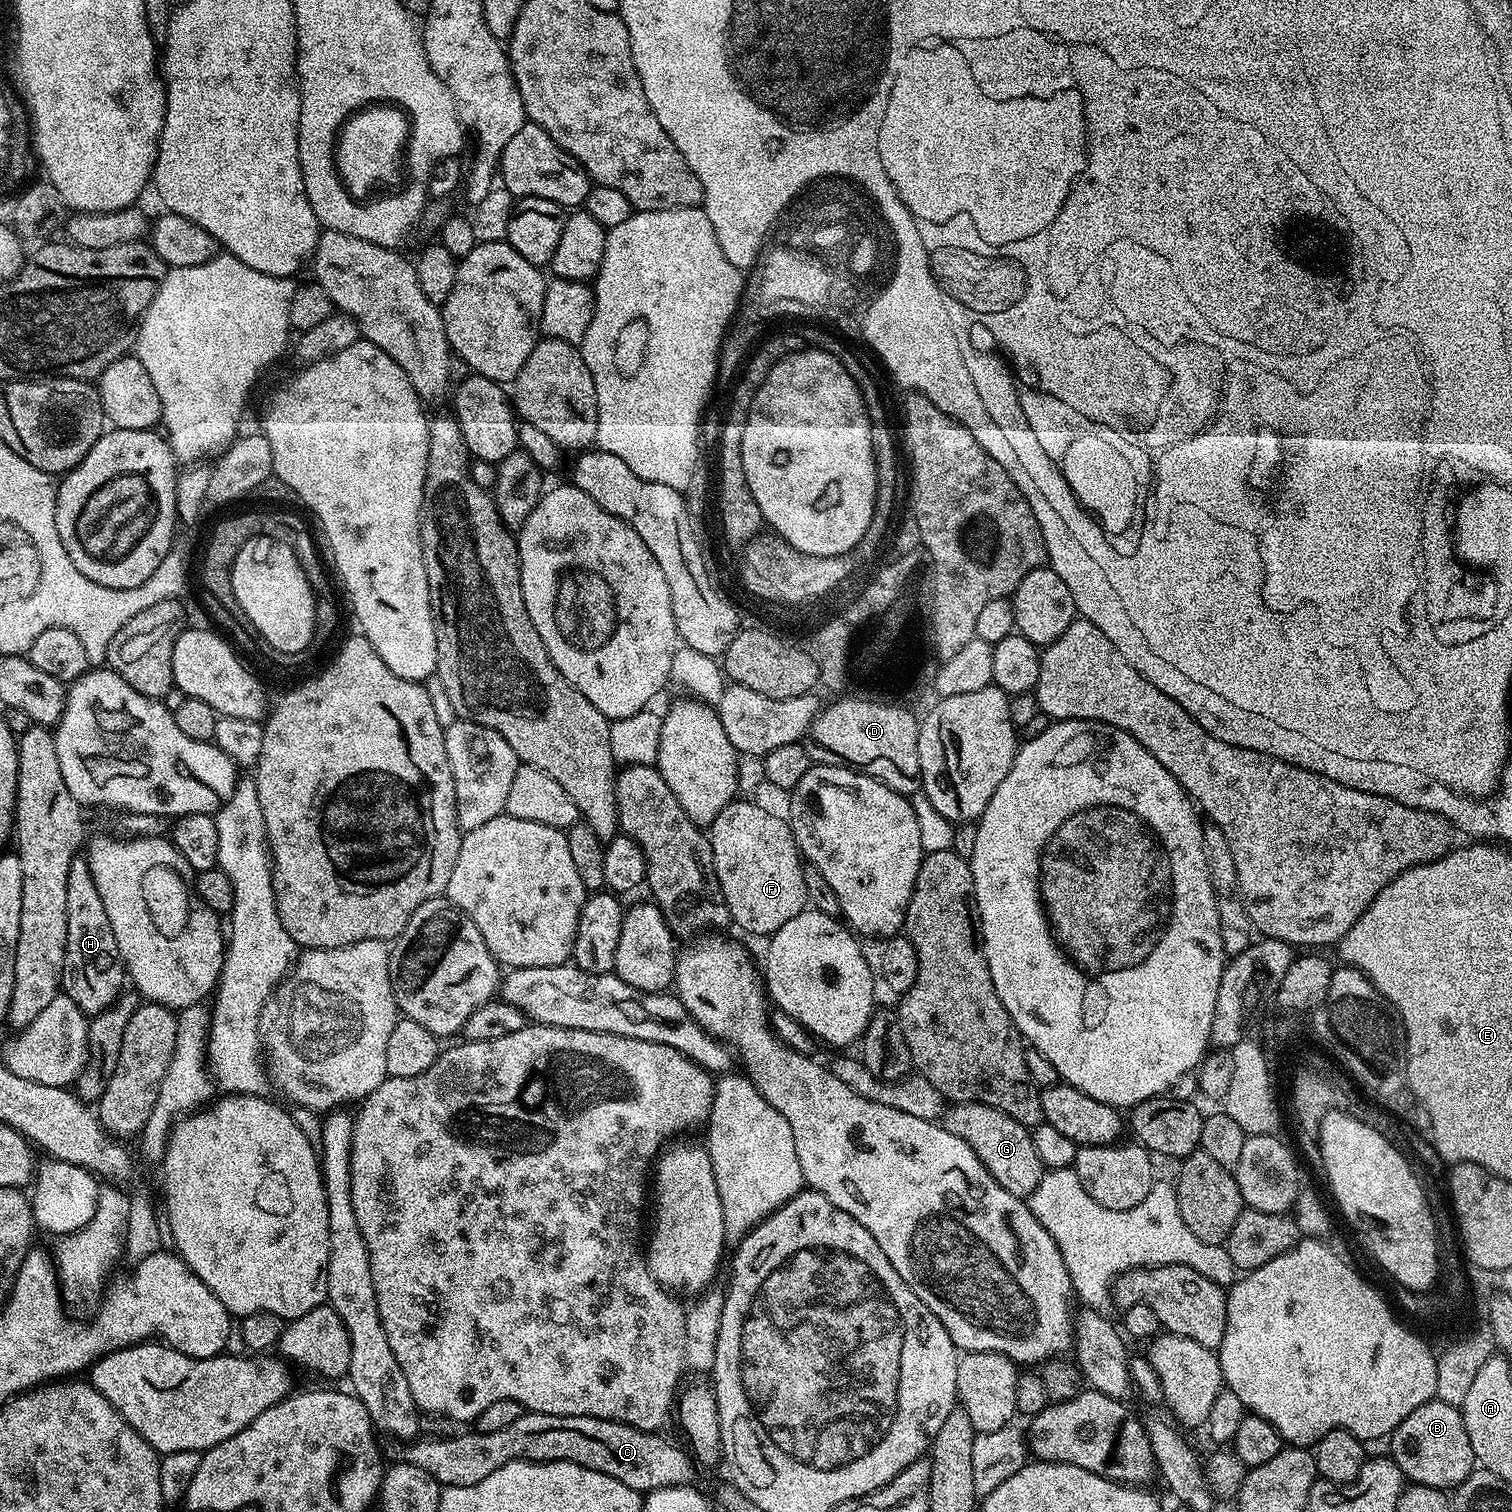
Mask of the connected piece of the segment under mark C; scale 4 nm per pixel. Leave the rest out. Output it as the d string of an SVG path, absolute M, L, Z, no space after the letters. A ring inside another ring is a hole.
M550 1410L544 1412L521 1411L520 1416L510 1426L497 1430L494 1434L482 1434L475 1430L465 1431L456 1437L444 1439L417 1438L407 1445L402 1456L403 1463L419 1466L435 1478L441 1486L474 1486L482 1482L482 1478L490 1478L494 1470L506 1466L515 1460L561 1460L577 1464L590 1470L598 1470L602 1474L610 1474L610 1478L618 1478L622 1486L630 1486L630 1490L647 1494L669 1486L688 1486L693 1483L697 1465L693 1457L683 1447L675 1448L668 1440L663 1440L660 1432L638 1430L634 1426L626 1426L622 1422L590 1418L589 1416L559 1416Z

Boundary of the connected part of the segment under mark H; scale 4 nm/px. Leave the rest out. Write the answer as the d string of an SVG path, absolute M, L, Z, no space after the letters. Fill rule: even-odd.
M87 859L70 862L70 875L66 881L66 962L62 966L63 995L68 996L89 1017L106 1010L126 988L126 973L120 960L110 918L102 906L94 874L90 874Z

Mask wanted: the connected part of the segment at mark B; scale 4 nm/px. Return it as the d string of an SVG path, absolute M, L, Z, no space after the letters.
M1437 1398L1427 1400L1418 1406L1418 1410L1406 1414L1392 1431L1390 1443L1390 1459L1399 1466L1405 1481L1414 1484L1452 1490L1477 1467L1470 1434L1466 1434L1463 1411Z

